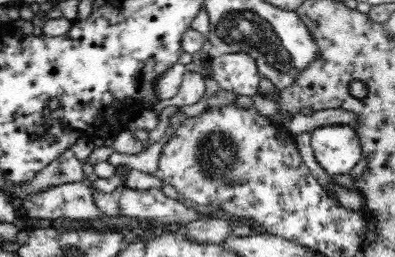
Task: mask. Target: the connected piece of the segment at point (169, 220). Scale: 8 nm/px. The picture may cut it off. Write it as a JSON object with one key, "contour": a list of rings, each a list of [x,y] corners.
{"contour":[[[124,185],[118,191],[118,215],[137,219],[154,218],[158,223],[182,225],[200,219],[194,210],[164,195],[156,187],[140,190]]]}

